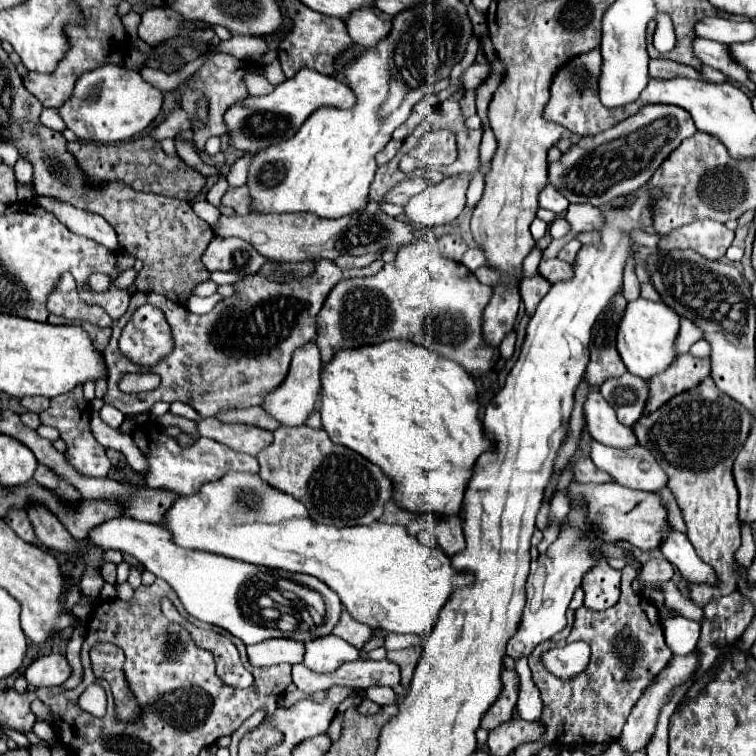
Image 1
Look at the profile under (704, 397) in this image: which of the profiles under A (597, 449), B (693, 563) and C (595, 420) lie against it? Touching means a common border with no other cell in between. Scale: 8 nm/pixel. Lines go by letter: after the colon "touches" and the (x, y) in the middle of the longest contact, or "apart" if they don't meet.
A: touches (655, 459)
B: touches (702, 561)
C: touches (634, 435)

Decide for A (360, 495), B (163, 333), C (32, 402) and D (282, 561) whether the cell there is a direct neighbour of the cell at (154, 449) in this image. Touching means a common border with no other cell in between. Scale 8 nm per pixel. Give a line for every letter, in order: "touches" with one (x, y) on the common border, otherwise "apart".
A: touches (258, 464)
B: apart
C: apart
D: touches (217, 479)

